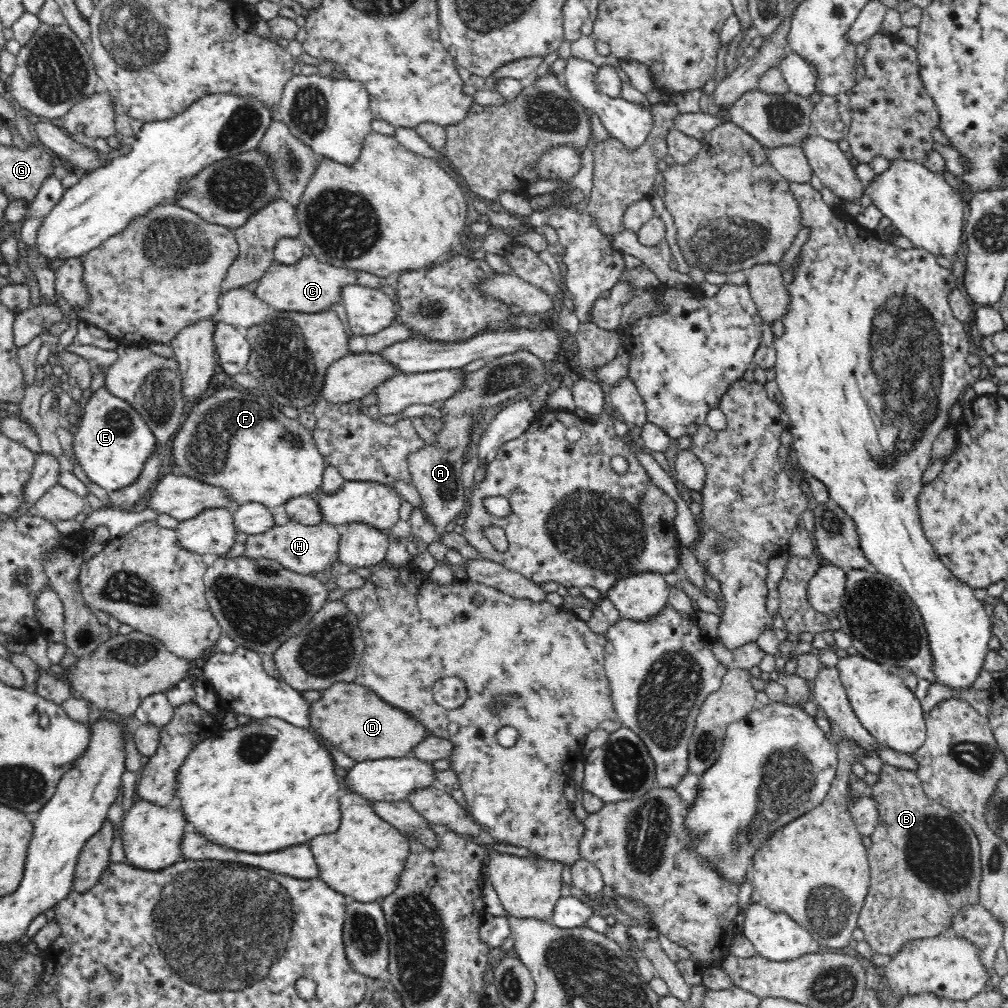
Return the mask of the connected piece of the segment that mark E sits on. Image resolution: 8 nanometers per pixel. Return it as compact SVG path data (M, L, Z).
M106 387L91 394L78 415L74 433L74 452L82 470L92 482L108 492L134 484L158 443L134 407L112 395Z

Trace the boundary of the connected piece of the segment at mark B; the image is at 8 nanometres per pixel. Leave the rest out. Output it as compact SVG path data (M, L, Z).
M884 764L883 769L879 772L879 782L870 787L869 792L877 802L879 808L879 822L876 829L870 834L870 845L867 847L867 859L869 860L870 869L870 888L863 904L863 909L858 915L858 924L865 934L865 940L872 947L875 953L878 954L894 954L897 953L907 942L920 940L938 936L939 934L952 934L951 924L953 918L963 913L970 905L980 904L979 888L982 878L981 869L981 850L980 843L974 829L966 820L957 812L942 806L938 801L932 800L925 795L922 783L916 776L914 771L907 771L901 768L896 768Z

